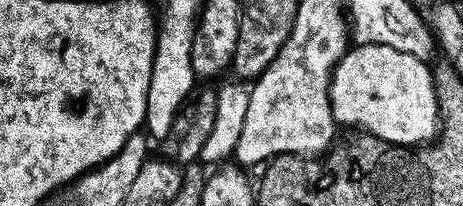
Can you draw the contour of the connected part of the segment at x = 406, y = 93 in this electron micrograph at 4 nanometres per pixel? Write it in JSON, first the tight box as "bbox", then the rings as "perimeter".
{"bbox":[329,44,441,146],"perimeter":[[[371,44],[370,46],[354,45],[345,51],[345,55],[337,62],[333,69],[333,79],[329,81],[329,103],[333,109],[333,119],[345,128],[360,128],[366,134],[374,134],[383,140],[387,140],[396,146],[419,146],[428,144],[437,137],[441,129],[441,113],[437,111],[437,93],[433,87],[433,70],[422,59],[411,56],[407,52],[399,52],[399,48],[387,48],[383,44]]]}

